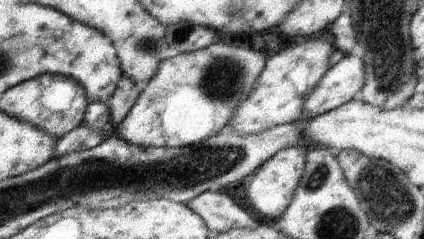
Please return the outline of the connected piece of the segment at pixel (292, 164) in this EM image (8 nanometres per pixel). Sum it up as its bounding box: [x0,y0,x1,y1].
[246,146,307,222]

